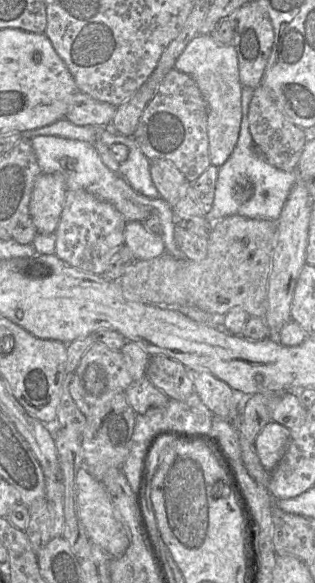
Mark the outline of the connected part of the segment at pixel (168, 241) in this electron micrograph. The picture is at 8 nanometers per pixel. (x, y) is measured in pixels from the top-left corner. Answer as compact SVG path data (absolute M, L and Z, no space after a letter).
M37 136L31 139L31 143L42 173L63 174L67 190L84 190L111 203L122 214L126 222L144 222L150 215L160 216L162 220L160 235L165 251L175 258L184 257L174 239L176 217L173 214L172 206L160 196L152 199L136 192L125 179L104 165L94 144L58 136Z

